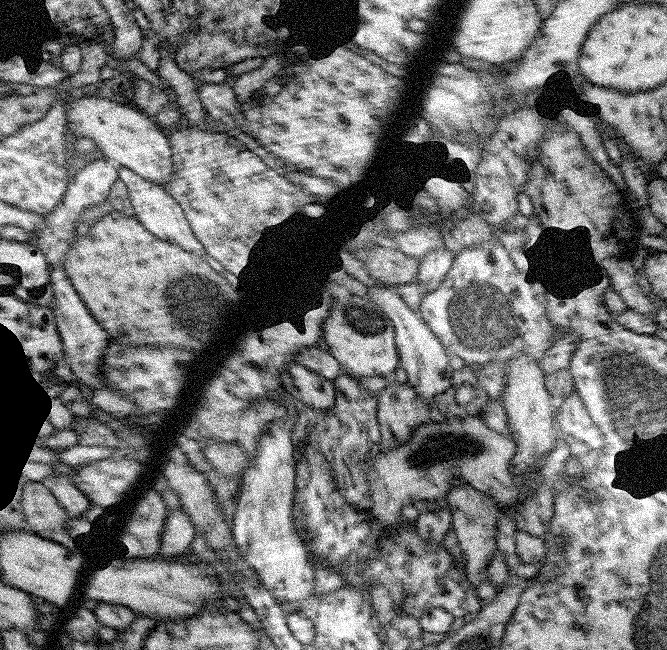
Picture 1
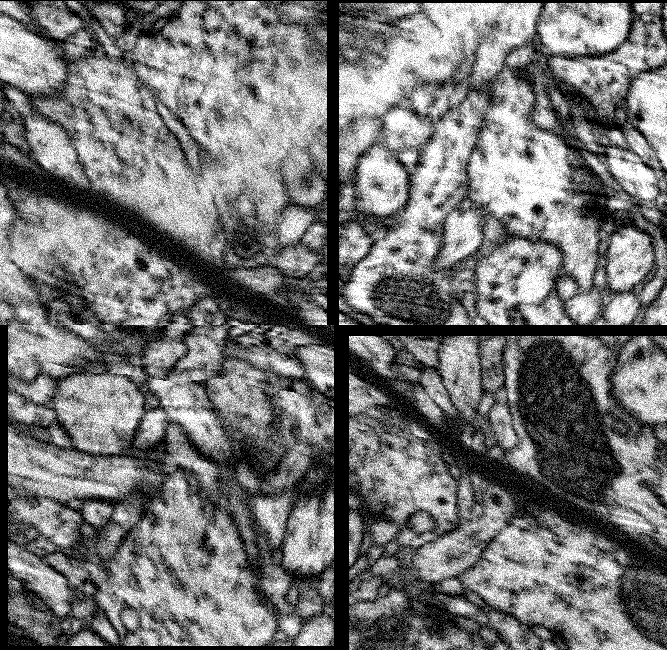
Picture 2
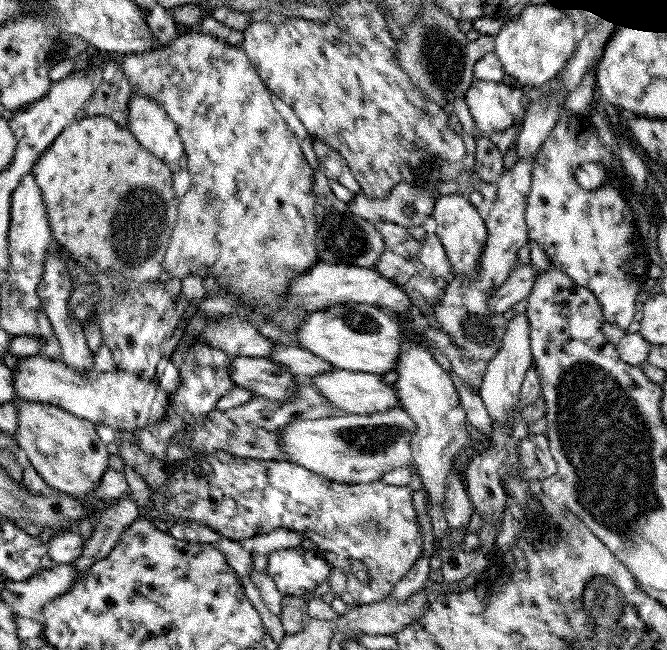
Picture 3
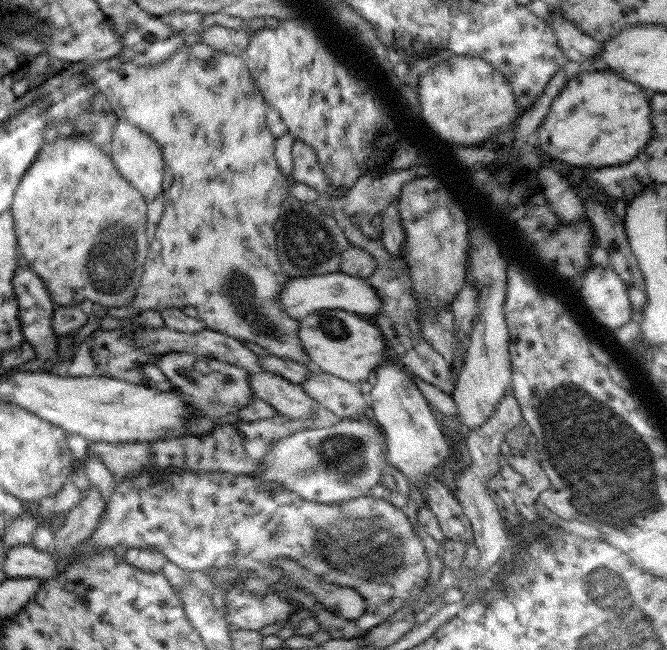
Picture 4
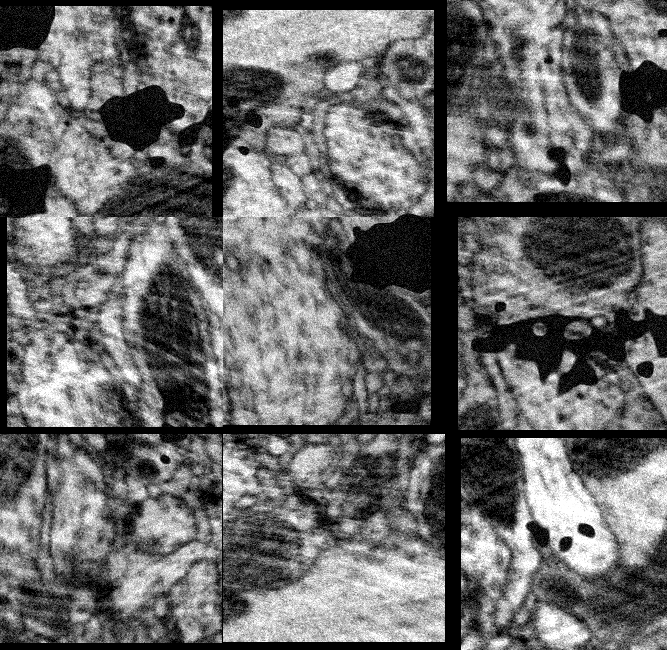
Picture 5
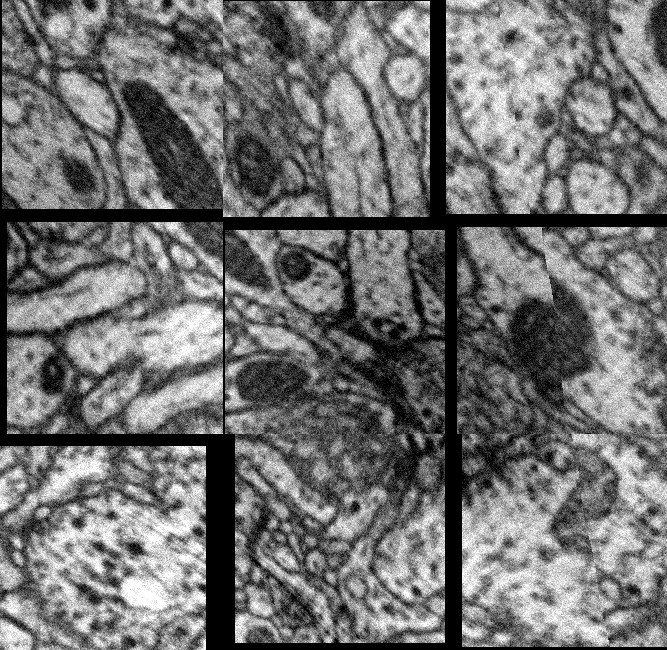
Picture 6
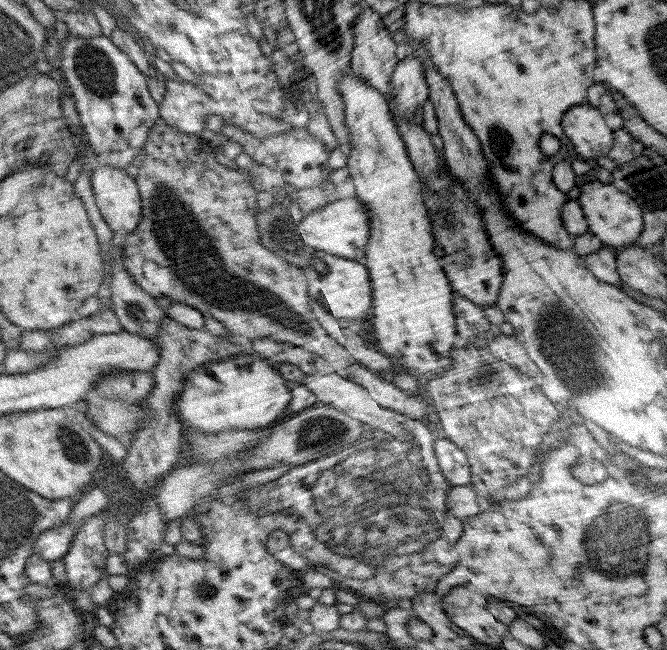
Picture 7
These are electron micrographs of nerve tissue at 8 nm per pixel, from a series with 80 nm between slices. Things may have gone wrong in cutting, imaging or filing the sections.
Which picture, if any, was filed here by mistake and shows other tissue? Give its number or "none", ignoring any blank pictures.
5

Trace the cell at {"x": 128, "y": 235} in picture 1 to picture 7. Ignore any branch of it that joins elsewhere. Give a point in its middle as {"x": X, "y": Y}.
{"x": 33, "y": 245}

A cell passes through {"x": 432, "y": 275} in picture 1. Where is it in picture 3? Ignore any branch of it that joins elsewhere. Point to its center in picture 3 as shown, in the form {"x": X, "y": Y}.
{"x": 432, "y": 256}

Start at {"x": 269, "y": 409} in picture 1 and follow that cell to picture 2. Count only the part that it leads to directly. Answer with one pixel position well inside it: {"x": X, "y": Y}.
{"x": 171, "y": 324}

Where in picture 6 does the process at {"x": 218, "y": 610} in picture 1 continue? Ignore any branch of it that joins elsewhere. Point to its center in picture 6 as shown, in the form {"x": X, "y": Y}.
{"x": 111, "y": 567}

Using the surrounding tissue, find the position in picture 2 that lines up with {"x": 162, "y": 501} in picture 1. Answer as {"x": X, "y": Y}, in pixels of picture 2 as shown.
{"x": 142, "y": 396}

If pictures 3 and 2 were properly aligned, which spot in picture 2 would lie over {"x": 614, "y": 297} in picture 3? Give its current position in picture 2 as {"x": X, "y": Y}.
{"x": 576, "y": 243}

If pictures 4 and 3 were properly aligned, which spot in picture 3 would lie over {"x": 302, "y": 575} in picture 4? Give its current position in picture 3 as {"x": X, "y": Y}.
{"x": 331, "y": 547}

